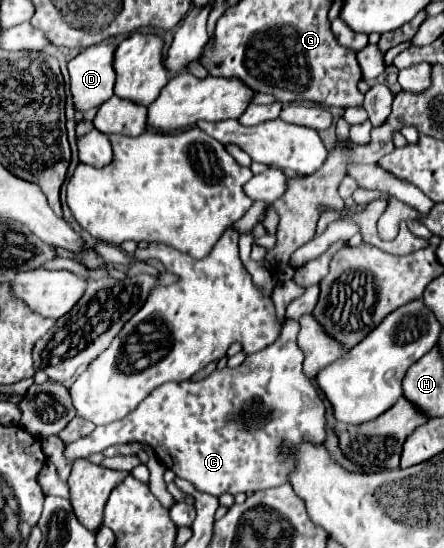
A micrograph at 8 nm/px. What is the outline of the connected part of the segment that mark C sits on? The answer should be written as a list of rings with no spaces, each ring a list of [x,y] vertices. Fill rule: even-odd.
[[[285,320],[281,336],[275,344],[247,354],[241,366],[229,370],[215,370],[201,382],[167,382],[153,390],[129,416],[117,420],[117,424],[97,426],[89,436],[71,442],[65,450],[69,460],[87,458],[89,454],[103,452],[113,444],[127,444],[127,442],[149,442],[161,460],[161,464],[175,472],[175,476],[189,480],[197,490],[209,492],[213,496],[221,496],[223,492],[239,494],[249,490],[265,490],[275,488],[287,482],[287,474],[291,472],[293,464],[289,460],[281,460],[277,456],[277,446],[283,442],[287,444],[301,444],[313,442],[323,444],[327,438],[327,418],[325,418],[325,402],[311,384],[311,380],[303,374],[301,362],[303,352],[297,346],[297,320]]]

